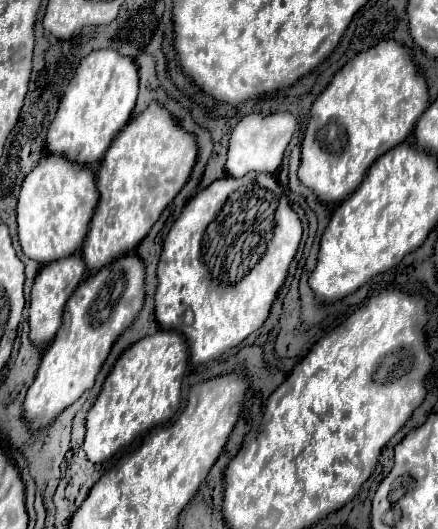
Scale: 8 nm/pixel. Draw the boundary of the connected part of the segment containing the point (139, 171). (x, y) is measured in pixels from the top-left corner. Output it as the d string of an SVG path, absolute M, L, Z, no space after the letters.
M151 102L147 110L137 114L115 136L97 174L99 206L83 244L83 260L91 274L137 248L165 206L185 186L195 166L197 152L195 136L181 130L159 102Z

